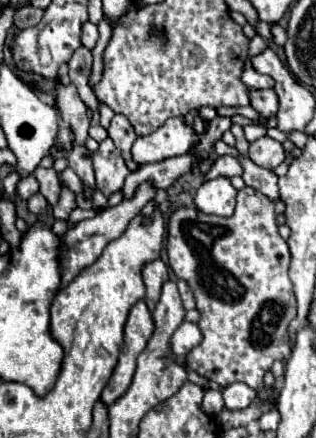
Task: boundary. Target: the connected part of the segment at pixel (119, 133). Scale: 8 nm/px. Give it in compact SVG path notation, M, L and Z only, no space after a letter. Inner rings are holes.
M117 113L113 119L111 119L111 125L109 125L109 137L113 139L113 143L117 145L117 149L121 151L121 155L123 155L123 159L125 159L125 163L129 165L129 169L131 171L135 171L137 169L137 165L131 161L131 145L133 145L133 141L135 141L135 131L133 131L133 127L131 127L131 123L129 123L129 119L125 117L125 115L121 115L121 113Z

